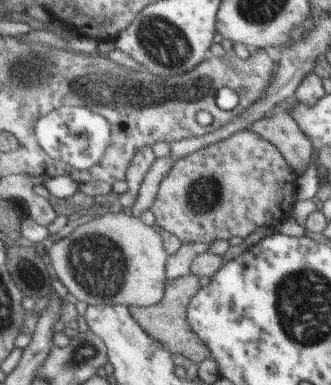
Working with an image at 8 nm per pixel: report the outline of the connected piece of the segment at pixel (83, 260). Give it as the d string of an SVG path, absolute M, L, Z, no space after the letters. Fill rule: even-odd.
M107 208L79 224L47 252L56 279L72 297L88 306L98 304L153 306L162 299L166 253L160 235L127 211Z

